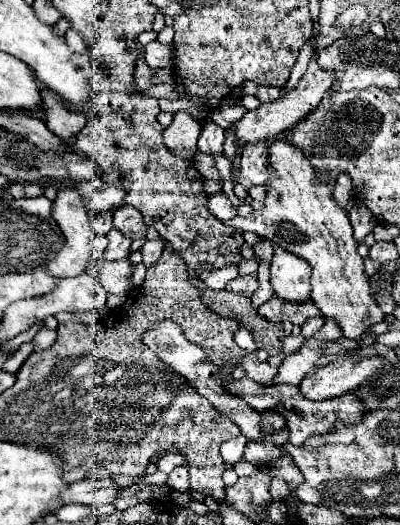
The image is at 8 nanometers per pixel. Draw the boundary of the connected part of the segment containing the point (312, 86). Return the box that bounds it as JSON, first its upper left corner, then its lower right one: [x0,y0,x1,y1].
[237,55,333,143]

